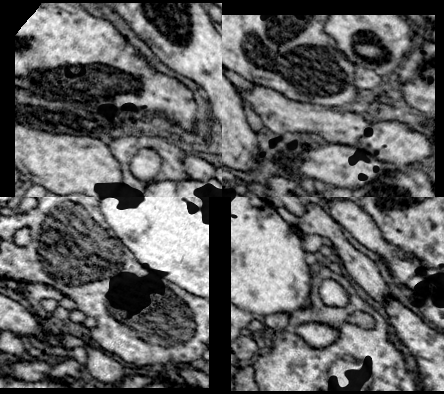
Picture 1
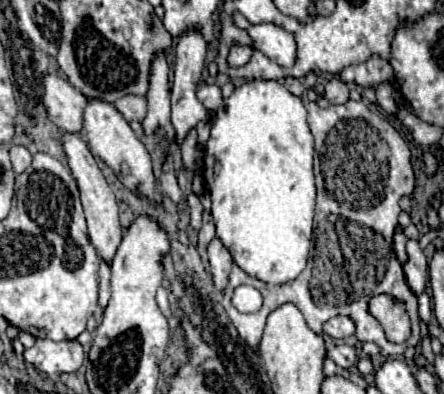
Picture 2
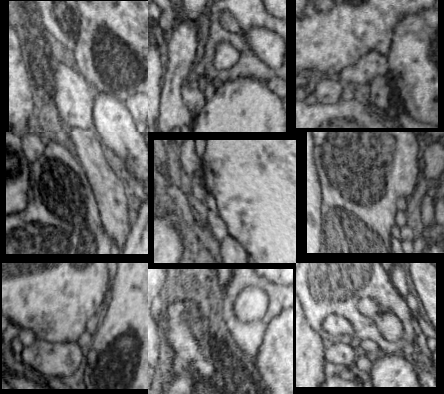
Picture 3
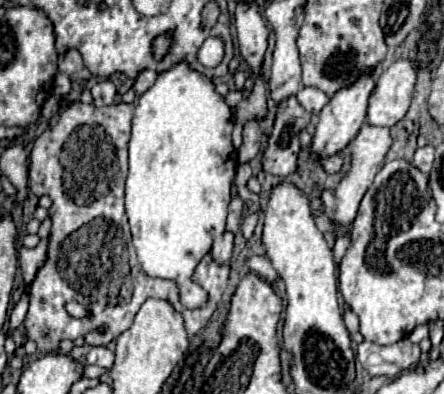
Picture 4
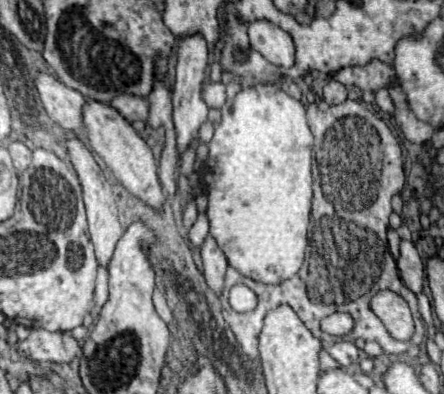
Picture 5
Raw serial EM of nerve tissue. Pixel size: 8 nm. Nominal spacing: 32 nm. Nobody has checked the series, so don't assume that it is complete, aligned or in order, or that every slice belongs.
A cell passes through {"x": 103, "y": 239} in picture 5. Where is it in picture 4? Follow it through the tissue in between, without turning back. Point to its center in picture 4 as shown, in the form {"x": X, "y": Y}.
{"x": 368, "y": 148}

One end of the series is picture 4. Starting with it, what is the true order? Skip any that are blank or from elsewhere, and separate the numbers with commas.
4, 1, 3, 2, 5

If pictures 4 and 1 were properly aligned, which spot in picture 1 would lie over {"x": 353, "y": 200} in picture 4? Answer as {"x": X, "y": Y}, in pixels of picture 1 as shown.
{"x": 289, "y": 107}

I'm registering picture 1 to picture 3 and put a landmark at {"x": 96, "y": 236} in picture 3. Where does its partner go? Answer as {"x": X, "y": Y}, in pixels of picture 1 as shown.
{"x": 259, "y": 69}

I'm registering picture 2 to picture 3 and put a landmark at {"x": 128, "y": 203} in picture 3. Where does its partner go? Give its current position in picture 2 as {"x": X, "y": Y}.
{"x": 120, "y": 212}

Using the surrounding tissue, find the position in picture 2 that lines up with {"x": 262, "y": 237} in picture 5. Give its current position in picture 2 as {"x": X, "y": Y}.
{"x": 265, "y": 237}

